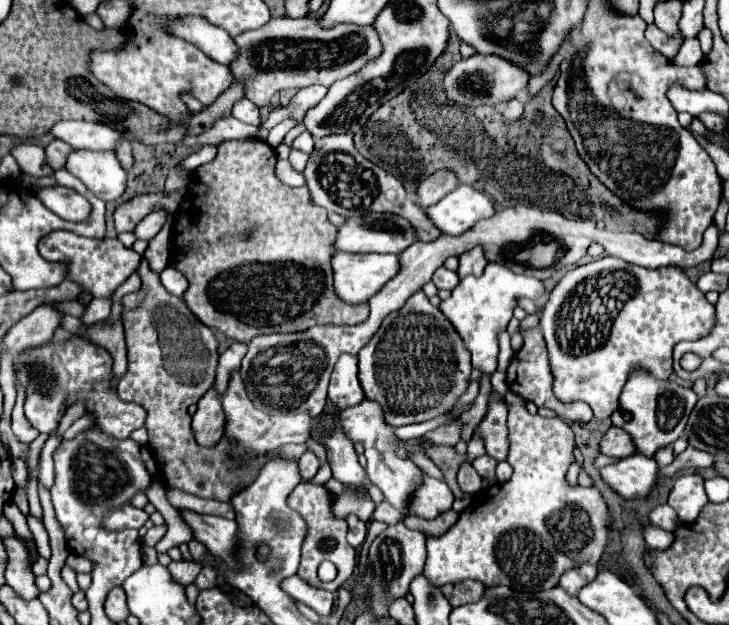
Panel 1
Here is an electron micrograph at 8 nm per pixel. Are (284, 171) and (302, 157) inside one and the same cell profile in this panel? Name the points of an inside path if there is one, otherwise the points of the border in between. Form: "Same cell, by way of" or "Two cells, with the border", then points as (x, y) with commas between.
Two cells, with the border (287, 159), (290, 161), (290, 164), (294, 167), (294, 170), (297, 170), (298, 172), (303, 172)

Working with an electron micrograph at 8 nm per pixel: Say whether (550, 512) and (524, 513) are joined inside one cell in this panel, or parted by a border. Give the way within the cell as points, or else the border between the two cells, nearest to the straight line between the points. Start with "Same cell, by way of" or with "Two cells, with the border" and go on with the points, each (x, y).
Same cell, by way of (537, 509)

